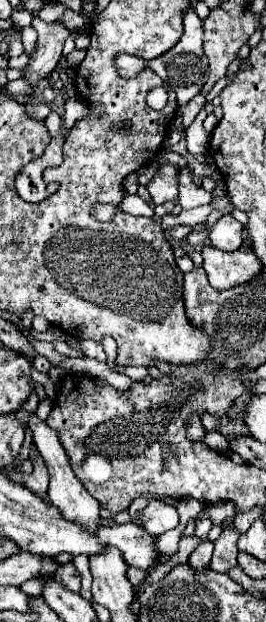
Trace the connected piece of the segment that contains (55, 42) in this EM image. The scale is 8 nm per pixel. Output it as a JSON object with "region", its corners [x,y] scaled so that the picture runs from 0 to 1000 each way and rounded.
{"region":[[[143,26],[120,32],[120,45],[143,51],[135,84],[113,100],[83,109],[90,129],[128,141],[150,129],[180,125],[233,90],[233,74],[263,58],[263,48],[233,35],[165,35]]]}

